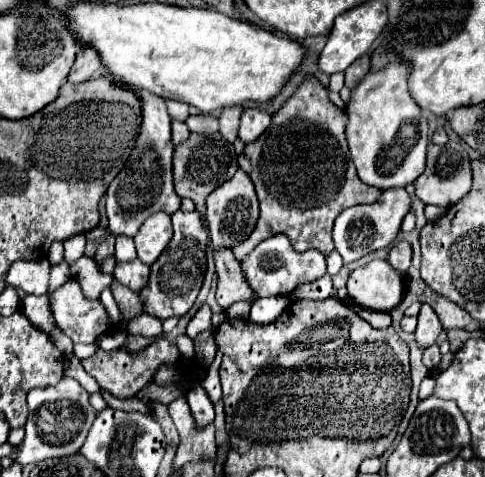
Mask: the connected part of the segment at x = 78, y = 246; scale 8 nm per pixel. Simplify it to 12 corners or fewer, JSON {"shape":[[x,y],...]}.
{"shape":[[84,235],[64,241],[64,261],[72,265],[82,257]]}

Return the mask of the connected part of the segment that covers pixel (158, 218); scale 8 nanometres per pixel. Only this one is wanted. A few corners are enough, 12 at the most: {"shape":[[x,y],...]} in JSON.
{"shape":[[150,215],[134,239],[152,265],[172,239],[170,215]]}

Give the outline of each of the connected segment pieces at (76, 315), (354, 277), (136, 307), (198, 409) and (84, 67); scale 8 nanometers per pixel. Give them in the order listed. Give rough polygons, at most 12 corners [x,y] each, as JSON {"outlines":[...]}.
{"outlines":[[[74,277],[52,293],[50,309],[74,343],[96,343],[114,325]],[[384,259],[354,269],[352,303],[390,311],[404,295],[402,275]],[[112,283],[124,321],[144,313],[144,303],[134,291]],[[202,385],[186,393],[198,427],[214,421],[212,401]],[[80,49],[70,83],[84,83],[102,67],[94,49]]]}

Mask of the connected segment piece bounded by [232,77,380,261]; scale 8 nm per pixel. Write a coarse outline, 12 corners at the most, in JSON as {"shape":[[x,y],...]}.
{"shape":[[306,77],[238,163],[264,237],[334,251],[346,207],[378,199],[346,113]]}

